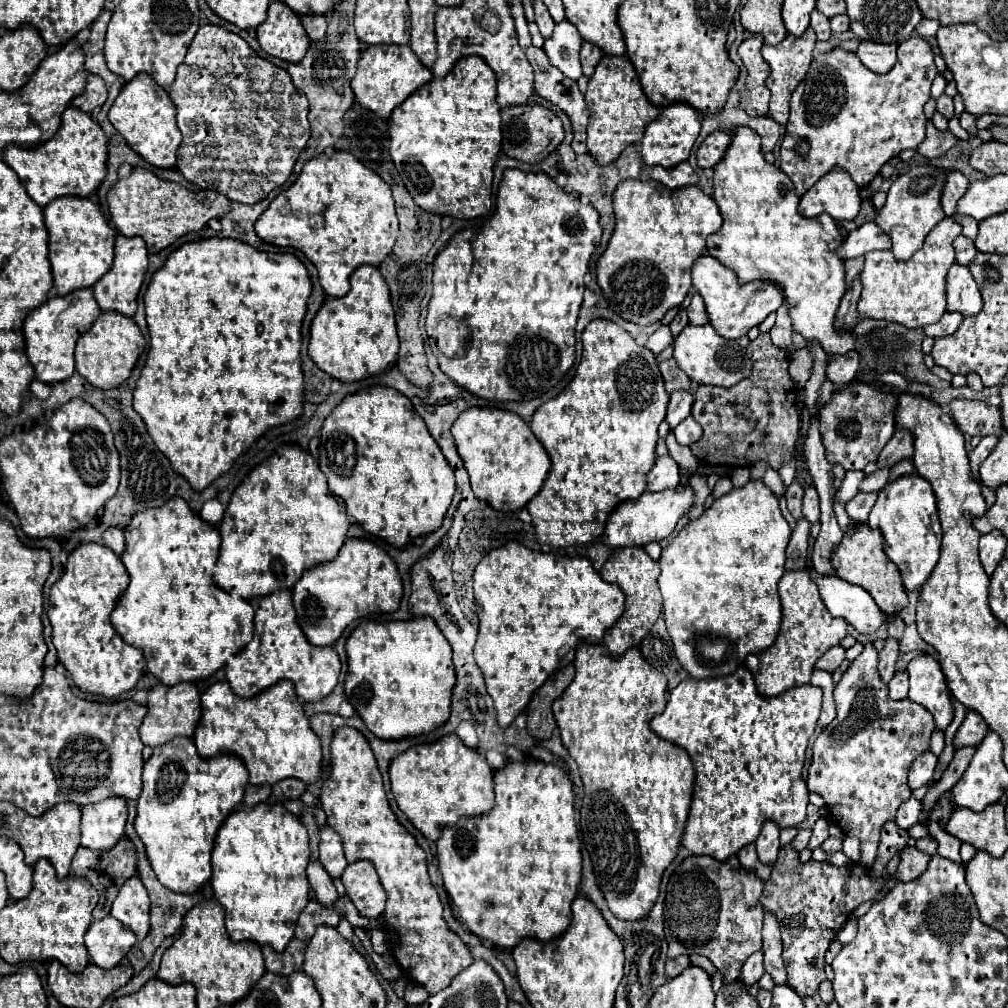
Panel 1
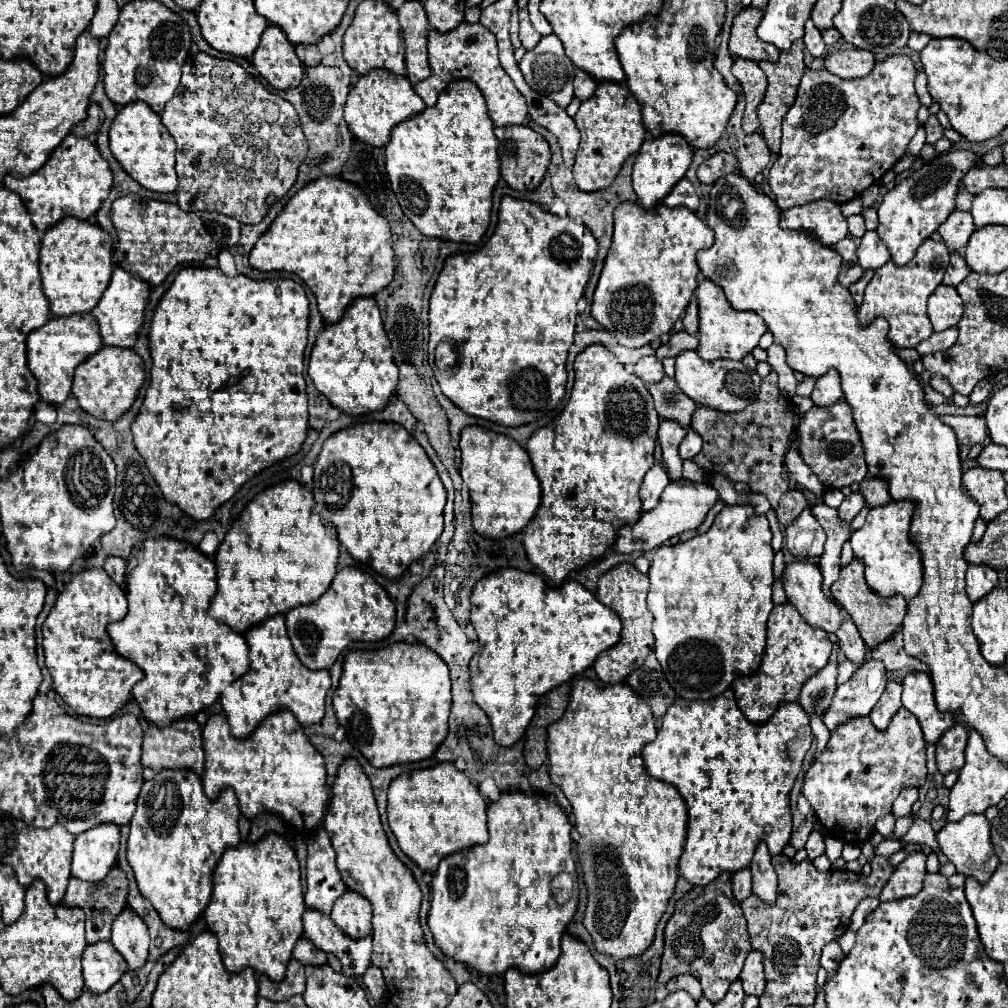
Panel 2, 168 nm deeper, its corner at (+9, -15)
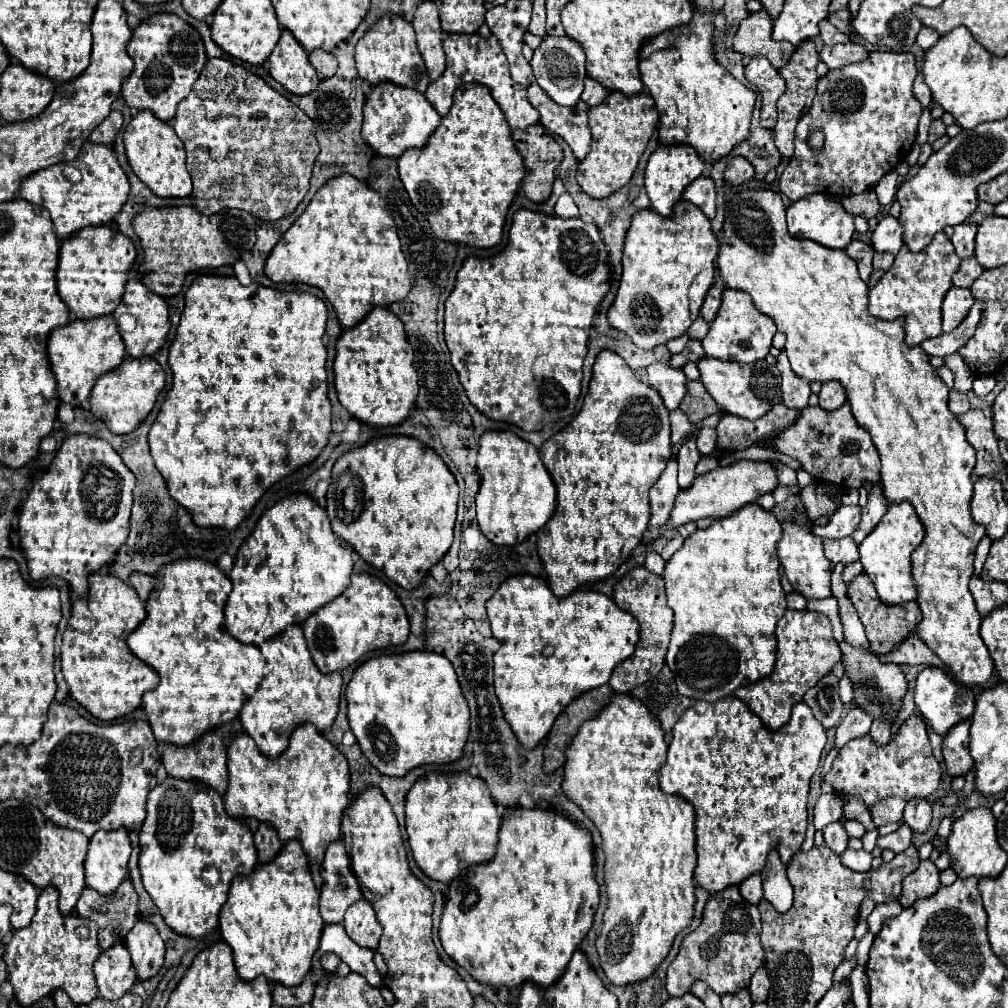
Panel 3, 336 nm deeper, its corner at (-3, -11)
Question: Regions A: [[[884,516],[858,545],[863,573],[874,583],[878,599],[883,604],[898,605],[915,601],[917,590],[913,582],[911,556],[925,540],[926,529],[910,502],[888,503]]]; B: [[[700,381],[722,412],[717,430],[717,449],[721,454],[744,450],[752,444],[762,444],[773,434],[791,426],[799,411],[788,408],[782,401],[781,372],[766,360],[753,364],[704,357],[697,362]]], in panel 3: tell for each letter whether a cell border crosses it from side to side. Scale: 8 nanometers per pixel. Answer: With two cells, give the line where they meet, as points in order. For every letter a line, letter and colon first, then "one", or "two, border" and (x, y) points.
A: one
B: two, border (781, 401), (773, 405), (760, 417), (752, 420), (732, 413), (722, 413)

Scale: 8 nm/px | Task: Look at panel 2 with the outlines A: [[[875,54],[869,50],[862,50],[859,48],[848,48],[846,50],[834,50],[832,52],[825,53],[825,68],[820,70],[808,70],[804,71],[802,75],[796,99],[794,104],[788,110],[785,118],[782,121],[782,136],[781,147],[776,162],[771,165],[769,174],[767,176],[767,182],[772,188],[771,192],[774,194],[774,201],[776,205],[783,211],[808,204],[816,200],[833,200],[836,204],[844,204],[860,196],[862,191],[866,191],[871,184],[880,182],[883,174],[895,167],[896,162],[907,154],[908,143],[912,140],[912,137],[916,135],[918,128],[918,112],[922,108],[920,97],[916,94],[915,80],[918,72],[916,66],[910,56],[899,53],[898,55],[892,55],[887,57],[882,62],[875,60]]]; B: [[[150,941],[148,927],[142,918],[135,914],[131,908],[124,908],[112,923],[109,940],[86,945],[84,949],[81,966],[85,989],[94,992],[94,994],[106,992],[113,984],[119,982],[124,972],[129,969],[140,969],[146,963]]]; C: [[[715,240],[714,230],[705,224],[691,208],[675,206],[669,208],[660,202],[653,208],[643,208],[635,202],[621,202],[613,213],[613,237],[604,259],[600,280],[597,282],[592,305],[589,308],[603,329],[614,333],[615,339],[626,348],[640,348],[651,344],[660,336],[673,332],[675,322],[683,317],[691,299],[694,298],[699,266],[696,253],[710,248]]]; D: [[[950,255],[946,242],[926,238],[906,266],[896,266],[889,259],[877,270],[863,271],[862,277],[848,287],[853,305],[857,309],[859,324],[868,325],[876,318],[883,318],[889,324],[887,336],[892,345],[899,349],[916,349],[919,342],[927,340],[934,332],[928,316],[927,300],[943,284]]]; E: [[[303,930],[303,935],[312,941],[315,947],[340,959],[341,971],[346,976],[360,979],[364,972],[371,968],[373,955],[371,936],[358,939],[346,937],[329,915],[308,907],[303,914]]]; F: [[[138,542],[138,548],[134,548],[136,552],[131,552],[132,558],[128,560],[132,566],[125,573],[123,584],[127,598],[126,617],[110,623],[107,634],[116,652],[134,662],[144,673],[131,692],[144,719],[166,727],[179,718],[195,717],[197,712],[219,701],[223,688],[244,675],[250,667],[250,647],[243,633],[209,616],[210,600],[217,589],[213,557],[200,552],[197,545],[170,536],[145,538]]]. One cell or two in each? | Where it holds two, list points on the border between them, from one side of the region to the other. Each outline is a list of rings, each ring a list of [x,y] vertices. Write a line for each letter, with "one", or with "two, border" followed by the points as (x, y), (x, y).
A: two, border (877, 62), (868, 75), (852, 79), (835, 75), (825, 67)
B: two, border (109, 939), (120, 954), (129, 968)
C: one
D: two, border (873, 271), (864, 288), (862, 299), (856, 306)
E: one
F: one

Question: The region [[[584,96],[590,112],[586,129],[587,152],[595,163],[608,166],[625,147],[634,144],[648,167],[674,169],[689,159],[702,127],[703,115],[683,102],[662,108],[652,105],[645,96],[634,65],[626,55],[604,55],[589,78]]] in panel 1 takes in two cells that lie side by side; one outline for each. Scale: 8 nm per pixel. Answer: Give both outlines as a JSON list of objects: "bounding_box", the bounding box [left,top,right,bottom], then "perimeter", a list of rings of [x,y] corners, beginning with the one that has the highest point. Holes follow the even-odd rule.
[{"bounding_box":[584,55,660,166],"perimeter":[[[604,55],[589,78],[584,96],[590,112],[586,129],[587,152],[600,166],[615,161],[628,145],[638,146],[644,129],[660,112],[660,107],[652,105],[645,96],[634,65],[626,55]]]},{"bounding_box":[638,102,703,169],"perimeter":[[[675,102],[673,105],[660,108],[659,115],[644,129],[643,139],[638,145],[644,165],[665,169],[674,169],[676,165],[683,164],[689,159],[693,143],[702,127],[703,115],[691,105]]]}]

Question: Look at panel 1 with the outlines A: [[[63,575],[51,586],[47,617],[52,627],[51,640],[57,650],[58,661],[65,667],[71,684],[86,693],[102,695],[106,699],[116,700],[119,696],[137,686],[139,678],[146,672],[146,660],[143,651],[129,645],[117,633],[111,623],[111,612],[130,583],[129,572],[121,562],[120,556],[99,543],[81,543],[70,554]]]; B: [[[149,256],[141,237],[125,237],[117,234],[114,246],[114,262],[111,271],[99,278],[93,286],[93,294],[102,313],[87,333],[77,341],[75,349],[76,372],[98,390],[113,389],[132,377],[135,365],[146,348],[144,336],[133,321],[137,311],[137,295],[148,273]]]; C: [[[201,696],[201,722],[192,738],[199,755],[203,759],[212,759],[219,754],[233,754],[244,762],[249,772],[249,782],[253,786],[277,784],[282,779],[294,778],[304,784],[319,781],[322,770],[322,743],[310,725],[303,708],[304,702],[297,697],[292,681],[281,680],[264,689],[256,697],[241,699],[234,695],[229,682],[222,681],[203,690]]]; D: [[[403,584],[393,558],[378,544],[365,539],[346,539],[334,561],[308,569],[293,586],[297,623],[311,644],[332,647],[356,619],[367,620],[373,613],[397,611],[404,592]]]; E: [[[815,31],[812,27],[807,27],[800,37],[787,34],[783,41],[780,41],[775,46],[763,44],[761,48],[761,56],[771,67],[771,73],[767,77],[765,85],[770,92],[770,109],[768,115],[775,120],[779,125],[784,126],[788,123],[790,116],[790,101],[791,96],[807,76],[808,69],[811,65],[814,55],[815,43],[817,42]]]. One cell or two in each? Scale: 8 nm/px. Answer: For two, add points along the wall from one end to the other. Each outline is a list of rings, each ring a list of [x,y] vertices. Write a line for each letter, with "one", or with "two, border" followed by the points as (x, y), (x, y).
A: one
B: two, border (102, 311), (111, 310), (132, 318)
C: one
D: one
E: one

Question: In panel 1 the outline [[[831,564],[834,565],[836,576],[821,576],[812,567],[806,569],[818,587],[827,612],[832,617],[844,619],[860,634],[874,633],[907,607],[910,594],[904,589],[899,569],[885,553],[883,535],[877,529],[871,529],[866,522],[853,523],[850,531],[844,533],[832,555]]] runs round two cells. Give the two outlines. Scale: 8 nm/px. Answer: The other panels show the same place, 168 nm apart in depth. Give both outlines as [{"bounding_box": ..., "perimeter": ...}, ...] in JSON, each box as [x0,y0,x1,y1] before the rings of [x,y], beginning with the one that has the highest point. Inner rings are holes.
[{"bounding_box":[831,522,910,617],"perimeter":[[[866,522],[853,523],[850,531],[844,533],[840,545],[832,555],[831,564],[834,565],[836,576],[847,583],[863,587],[888,617],[895,617],[907,607],[910,594],[904,589],[899,569],[885,553],[883,535],[877,529],[871,529]]]},{"bounding_box":[806,567,890,635],"perimeter":[[[812,567],[806,569],[811,574],[811,580],[815,581],[819,596],[832,617],[844,619],[860,634],[868,635],[889,622],[890,617],[883,614],[863,587],[847,583],[839,576],[821,576]]]}]

